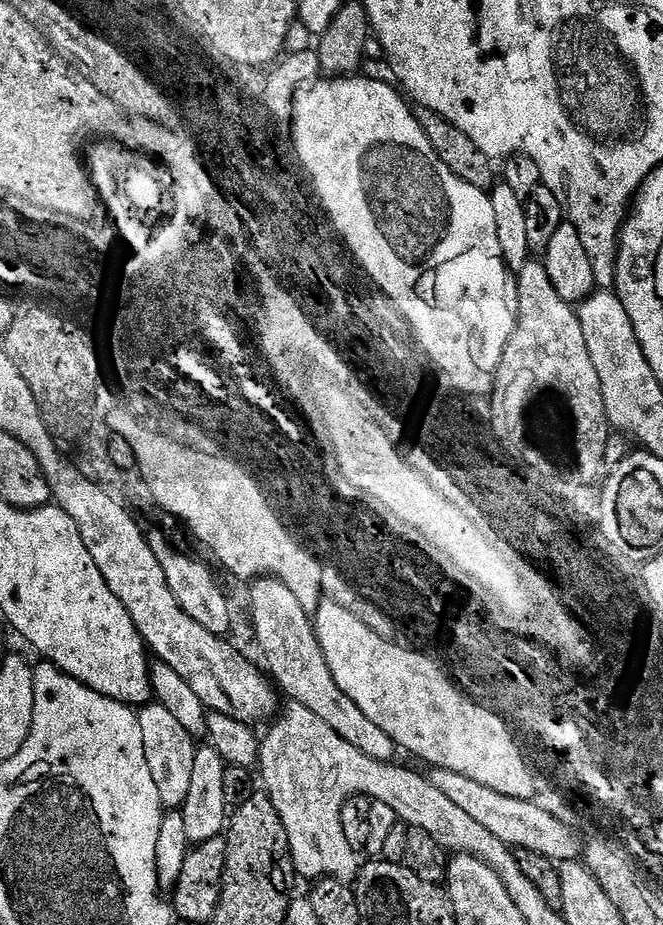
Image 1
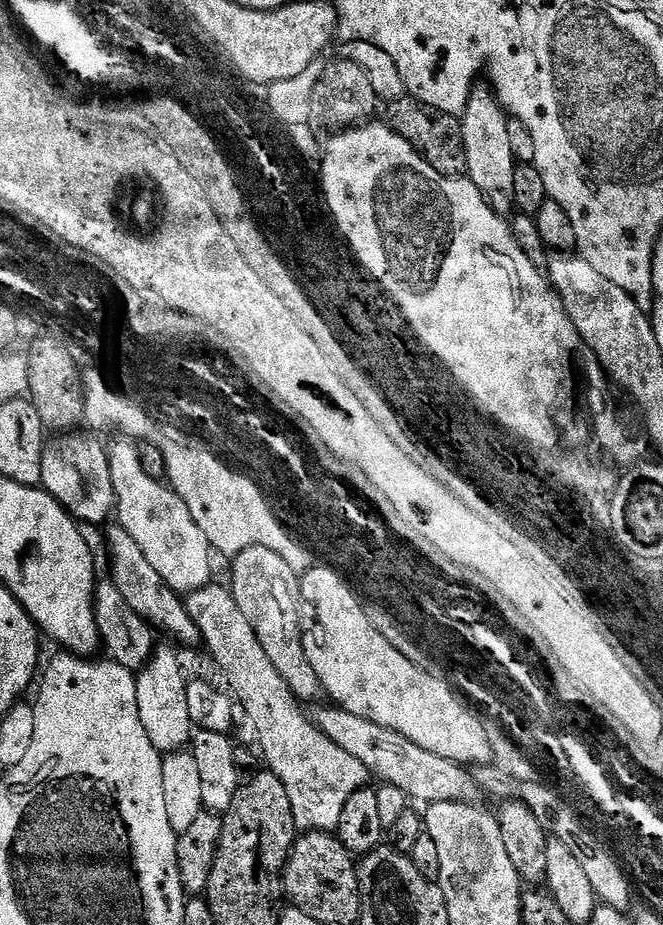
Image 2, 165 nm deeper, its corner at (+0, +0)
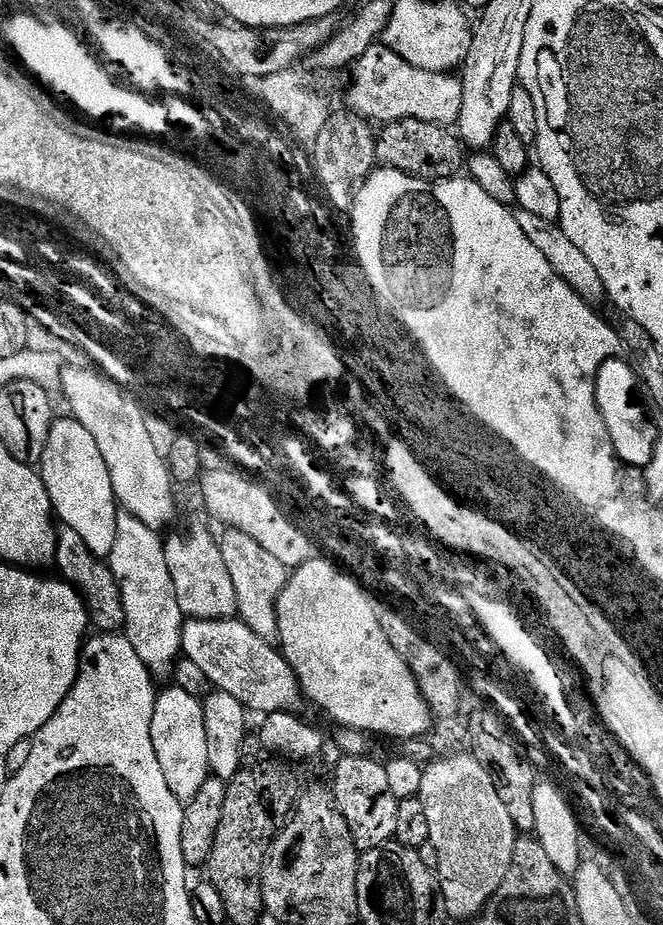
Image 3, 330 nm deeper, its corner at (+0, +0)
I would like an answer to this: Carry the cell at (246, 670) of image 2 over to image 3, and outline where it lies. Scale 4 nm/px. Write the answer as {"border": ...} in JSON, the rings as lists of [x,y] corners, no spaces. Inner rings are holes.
{"border":[[[192,528],[189,532],[176,532],[164,540],[166,566],[170,566],[170,578],[174,578],[174,594],[178,594],[178,606],[182,606],[185,617],[193,620],[227,620],[237,615],[234,582],[230,582],[230,570],[222,558],[220,541],[204,528]]]}

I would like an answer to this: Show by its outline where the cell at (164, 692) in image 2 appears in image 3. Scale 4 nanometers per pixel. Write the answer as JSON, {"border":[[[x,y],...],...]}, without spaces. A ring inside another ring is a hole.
{"border":[[[128,511],[116,517],[116,541],[107,553],[108,569],[118,578],[122,590],[124,626],[130,646],[138,650],[148,671],[157,677],[173,671],[182,656],[182,630],[186,619],[182,606],[178,606],[178,594],[174,594],[174,578],[170,578],[170,566],[166,566],[164,540],[155,528],[146,526]]]}

